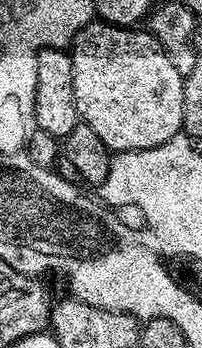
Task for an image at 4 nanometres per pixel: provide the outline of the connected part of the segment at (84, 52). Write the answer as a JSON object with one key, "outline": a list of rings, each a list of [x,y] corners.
{"outline":[[[94,19],[85,25],[71,42],[73,86],[78,118],[103,139],[114,154],[131,155],[140,149],[154,149],[183,129],[183,91],[185,78],[179,75],[175,63],[163,51],[153,34],[137,27],[109,25]]]}

